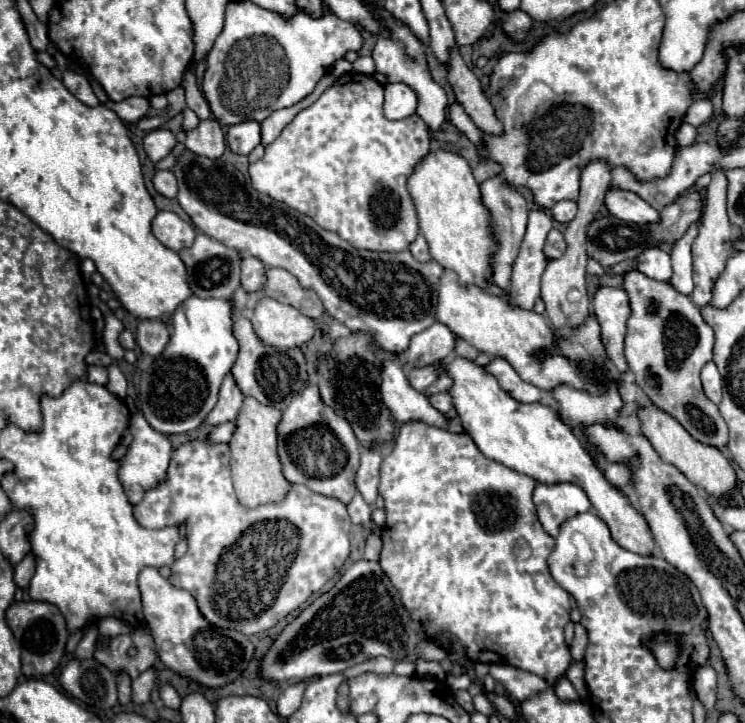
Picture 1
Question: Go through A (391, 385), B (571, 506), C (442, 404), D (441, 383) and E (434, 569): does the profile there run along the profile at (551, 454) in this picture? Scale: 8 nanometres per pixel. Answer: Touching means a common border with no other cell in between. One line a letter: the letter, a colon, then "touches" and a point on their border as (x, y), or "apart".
A: touches (462, 424)
B: touches (576, 485)
C: touches (451, 399)
D: touches (450, 377)
E: touches (499, 461)

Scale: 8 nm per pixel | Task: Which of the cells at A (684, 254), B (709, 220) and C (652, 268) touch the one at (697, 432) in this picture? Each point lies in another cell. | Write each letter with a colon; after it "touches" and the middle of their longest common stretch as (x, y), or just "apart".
A: touches (677, 289)
B: touches (694, 302)
C: touches (651, 277)

